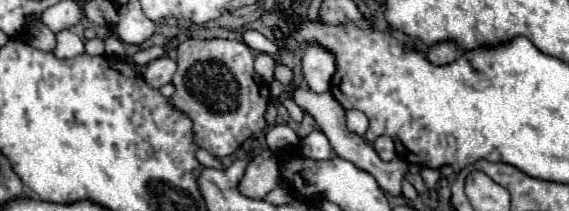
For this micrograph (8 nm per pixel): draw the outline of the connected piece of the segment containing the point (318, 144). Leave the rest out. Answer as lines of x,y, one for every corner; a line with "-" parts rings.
310,131
300,141
300,155
306,159
316,159
316,161
330,159
332,157
332,145
322,131

